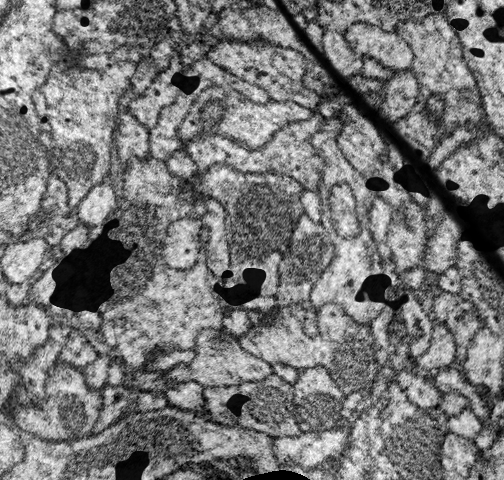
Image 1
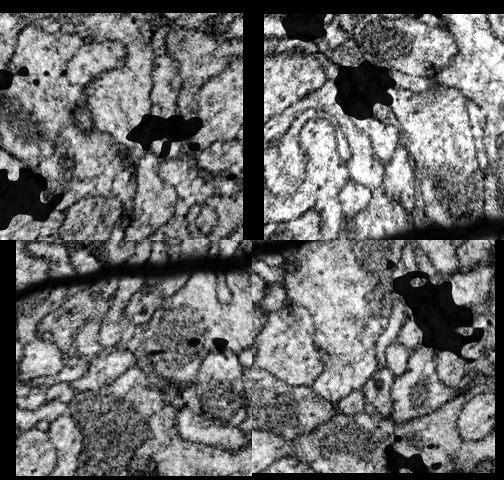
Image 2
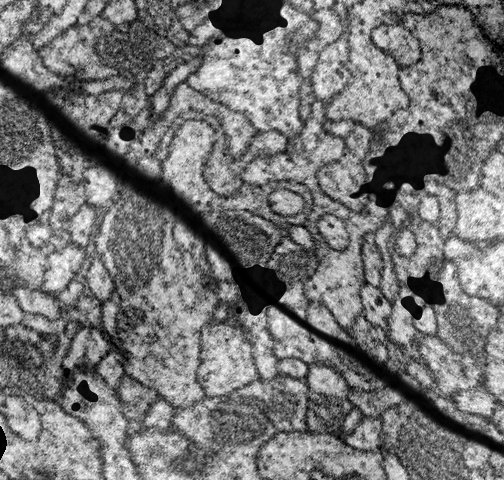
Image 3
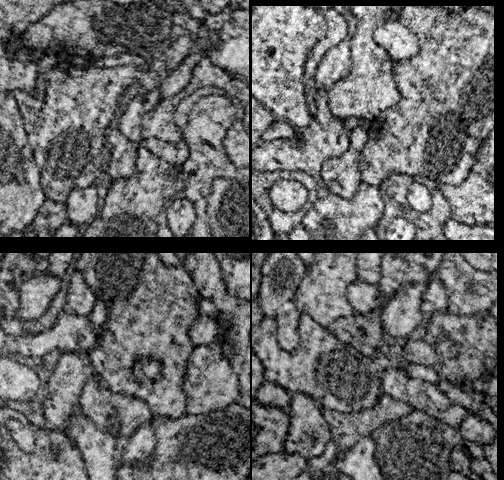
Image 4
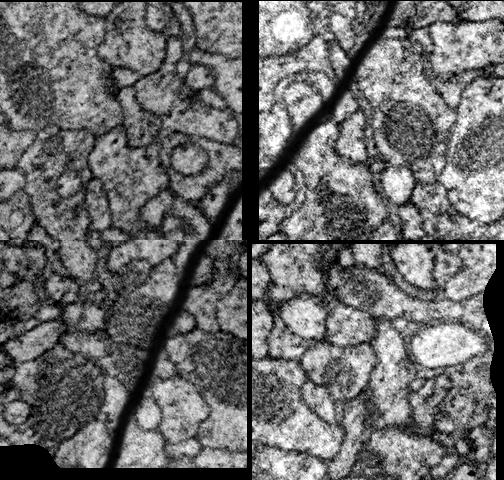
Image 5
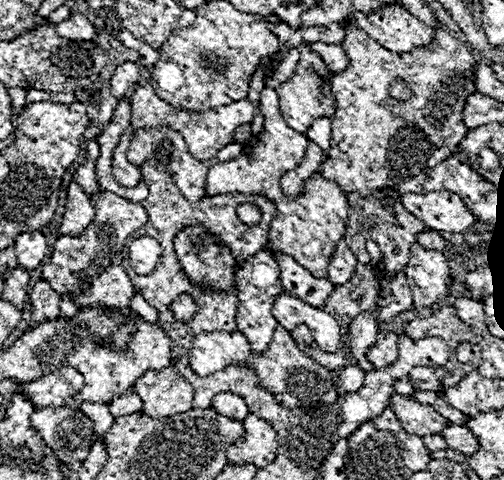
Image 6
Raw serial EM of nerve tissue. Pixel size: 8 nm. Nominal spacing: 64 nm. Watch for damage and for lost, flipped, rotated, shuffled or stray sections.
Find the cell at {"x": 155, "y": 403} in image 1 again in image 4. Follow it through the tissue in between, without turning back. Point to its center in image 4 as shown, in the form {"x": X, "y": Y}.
{"x": 139, "y": 446}

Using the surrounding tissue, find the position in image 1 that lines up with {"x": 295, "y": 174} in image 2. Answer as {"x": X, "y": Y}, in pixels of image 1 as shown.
{"x": 242, "y": 137}

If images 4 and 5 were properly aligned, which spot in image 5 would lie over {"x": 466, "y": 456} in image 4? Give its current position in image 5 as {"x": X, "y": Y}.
{"x": 10, "y": 387}

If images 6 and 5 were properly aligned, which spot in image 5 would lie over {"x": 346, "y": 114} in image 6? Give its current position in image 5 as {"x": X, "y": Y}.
{"x": 95, "y": 56}

